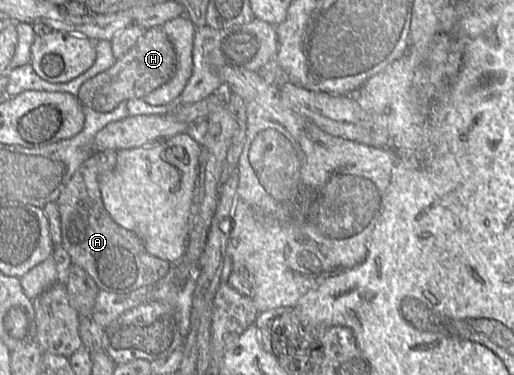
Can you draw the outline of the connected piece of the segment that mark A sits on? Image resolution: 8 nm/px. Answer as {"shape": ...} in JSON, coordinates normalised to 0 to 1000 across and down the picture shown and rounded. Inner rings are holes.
{"shape":[[[228,403],[185,405],[150,451],[117,515],[109,544],[119,584],[119,653],[134,677],[138,701],[163,717],[193,773],[247,784],[280,763],[304,757],[325,733],[335,704],[292,680],[276,640],[261,619],[230,600],[208,565],[196,525],[193,475],[220,453],[226,429]]]}

